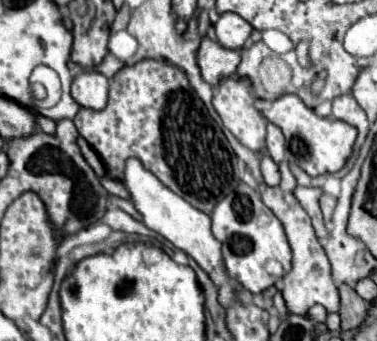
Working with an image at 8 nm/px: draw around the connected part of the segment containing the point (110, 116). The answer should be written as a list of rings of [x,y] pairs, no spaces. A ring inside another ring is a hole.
[[[140,60],[132,66],[124,66],[110,82],[110,98],[104,110],[90,112],[90,108],[80,108],[74,116],[74,124],[82,138],[98,152],[106,166],[106,174],[122,180],[124,162],[130,156],[142,160],[142,164],[154,172],[172,192],[180,194],[186,202],[202,212],[212,212],[224,194],[232,192],[234,186],[234,160],[236,154],[228,144],[222,128],[208,114],[206,106],[198,94],[190,88],[186,74],[164,60]]]

